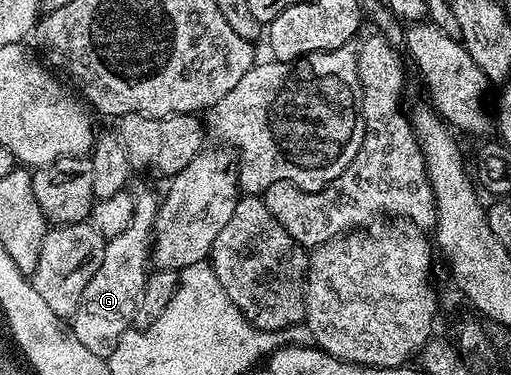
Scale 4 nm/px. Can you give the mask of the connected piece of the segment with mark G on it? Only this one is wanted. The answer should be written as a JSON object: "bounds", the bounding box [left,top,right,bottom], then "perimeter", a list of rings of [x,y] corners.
{"bounds":[72,192,159,357],"perimeter":[[[150,192],[134,196],[132,222],[123,232],[107,239],[104,262],[100,262],[100,270],[92,274],[92,282],[84,286],[80,306],[72,318],[72,331],[83,346],[92,350],[92,354],[109,357],[116,342],[131,331],[134,316],[138,313],[138,303],[144,294],[146,278],[152,268],[152,237],[159,203],[159,197],[154,197]]]}

